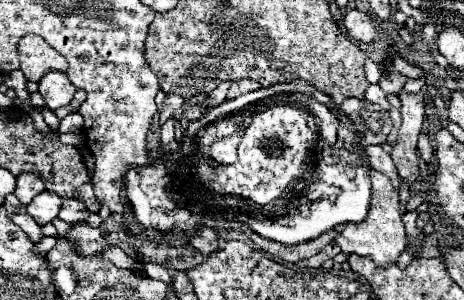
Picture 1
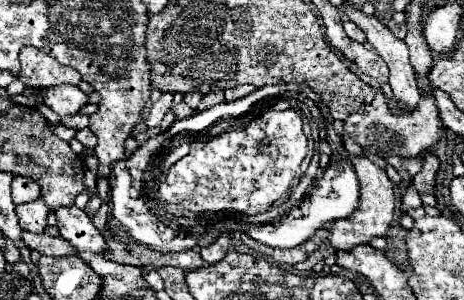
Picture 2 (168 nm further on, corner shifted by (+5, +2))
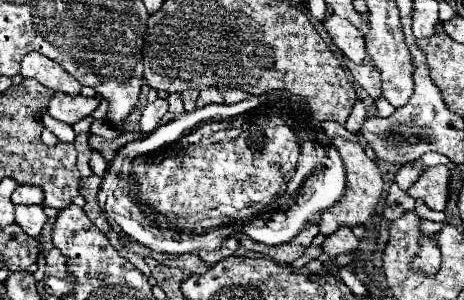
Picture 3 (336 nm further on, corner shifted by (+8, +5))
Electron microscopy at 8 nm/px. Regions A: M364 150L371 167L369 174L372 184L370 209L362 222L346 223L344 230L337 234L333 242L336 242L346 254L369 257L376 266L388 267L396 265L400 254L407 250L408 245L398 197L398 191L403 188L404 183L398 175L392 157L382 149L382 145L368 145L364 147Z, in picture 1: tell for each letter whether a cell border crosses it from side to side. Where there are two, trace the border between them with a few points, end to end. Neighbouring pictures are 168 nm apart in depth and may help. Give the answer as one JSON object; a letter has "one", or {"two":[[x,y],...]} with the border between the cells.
{"A":{"two":[[371,169],[373,168],[383,173],[397,191]]}}

